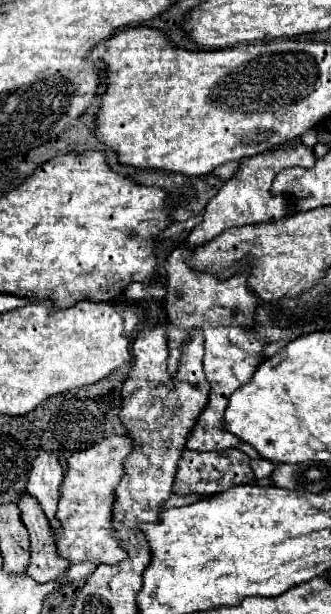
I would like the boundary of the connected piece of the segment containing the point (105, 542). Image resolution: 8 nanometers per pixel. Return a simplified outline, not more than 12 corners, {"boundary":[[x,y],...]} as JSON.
{"boundary":[[110,436],[74,452],[54,534],[70,564],[116,564],[112,492],[132,450]]}

